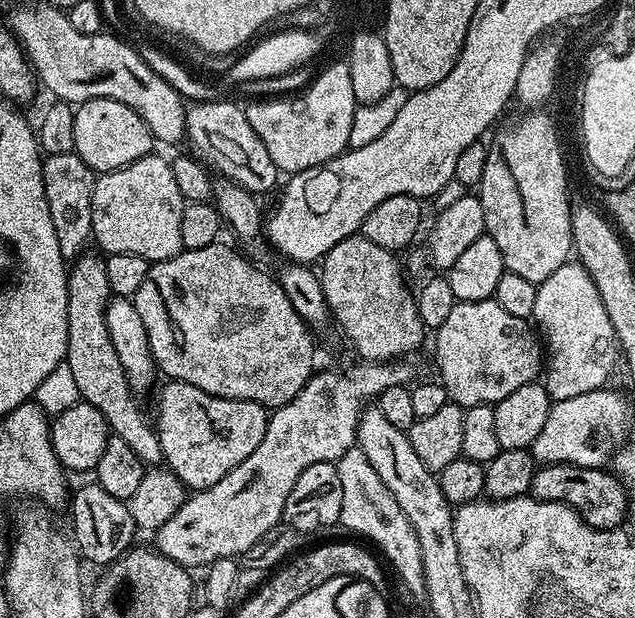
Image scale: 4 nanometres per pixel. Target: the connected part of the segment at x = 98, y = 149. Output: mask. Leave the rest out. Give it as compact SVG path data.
M94 99L78 104L75 107L73 121L73 141L75 142L74 154L79 155L81 161L85 161L85 165L89 165L96 173L116 171L141 157L152 154L153 151L151 147L153 136L151 130L145 125L145 121L141 121L141 117L137 117L137 113L129 109L129 105L121 105L121 101L116 99Z

